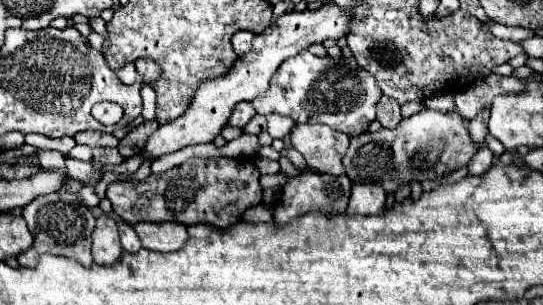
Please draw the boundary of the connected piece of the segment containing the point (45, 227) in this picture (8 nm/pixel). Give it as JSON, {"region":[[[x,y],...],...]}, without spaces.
{"region":[[[74,193],[40,195],[38,199],[34,199],[32,203],[28,203],[22,209],[22,217],[28,223],[30,233],[34,235],[34,245],[24,255],[16,257],[22,267],[36,267],[40,255],[44,255],[44,253],[76,259],[84,267],[90,267],[94,263],[92,251],[90,251],[90,239],[92,239],[96,219],[88,211],[88,207],[82,201],[78,201],[78,197]]]}

